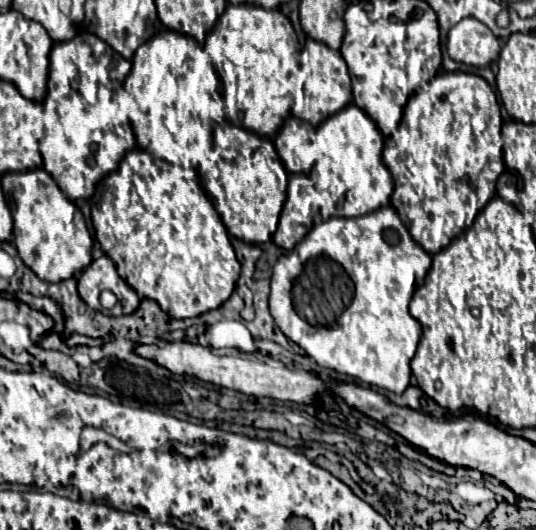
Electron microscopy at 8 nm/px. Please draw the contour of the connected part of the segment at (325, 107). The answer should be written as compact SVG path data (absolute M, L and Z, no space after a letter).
M309 39L305 47L311 55L311 75L305 81L303 91L299 95L295 95L291 113L295 117L301 117L303 121L309 121L311 125L319 125L323 119L331 117L333 113L341 111L343 107L347 107L351 103L351 79L349 79L347 65L339 51L329 49L327 45L317 43L313 39Z

